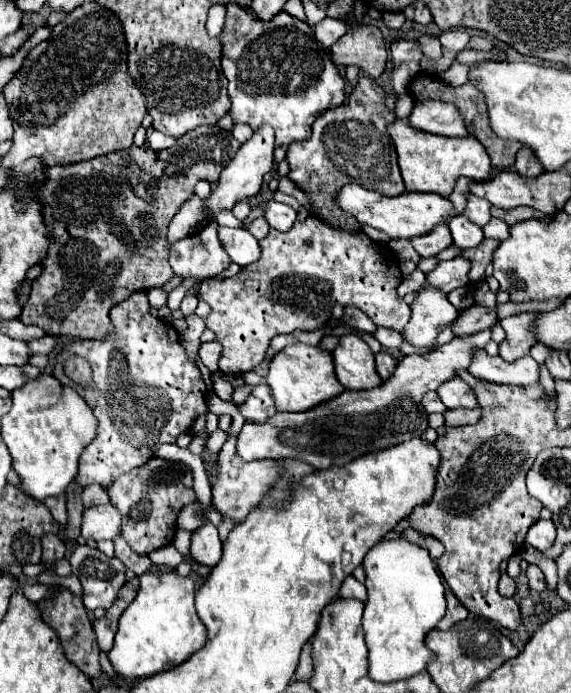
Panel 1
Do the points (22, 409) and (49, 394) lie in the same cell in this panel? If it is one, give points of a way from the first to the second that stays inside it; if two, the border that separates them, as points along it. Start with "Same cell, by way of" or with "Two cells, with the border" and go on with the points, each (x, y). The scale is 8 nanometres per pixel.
Same cell, by way of (35, 398)

